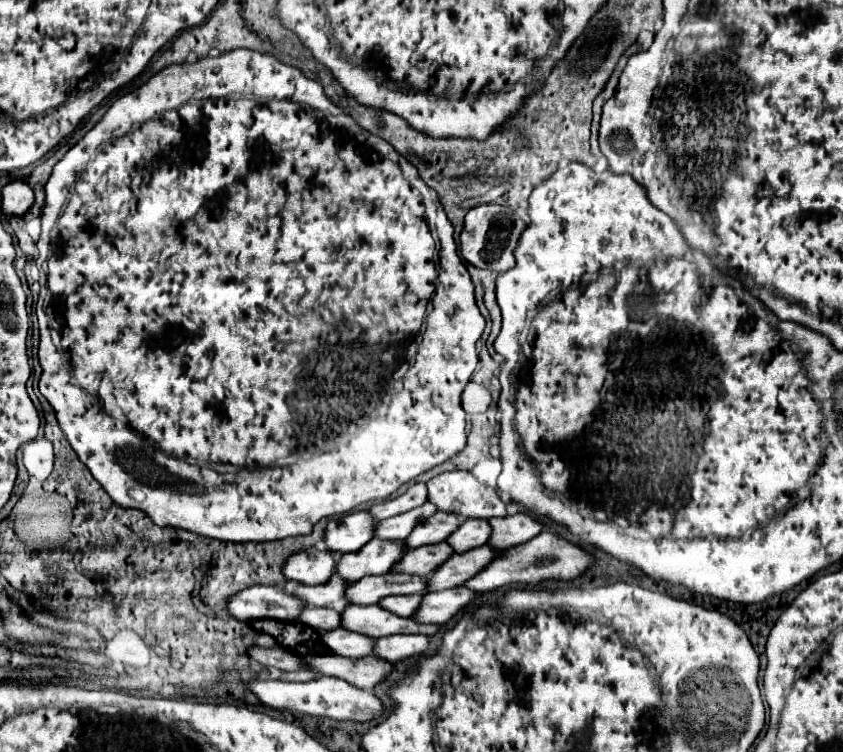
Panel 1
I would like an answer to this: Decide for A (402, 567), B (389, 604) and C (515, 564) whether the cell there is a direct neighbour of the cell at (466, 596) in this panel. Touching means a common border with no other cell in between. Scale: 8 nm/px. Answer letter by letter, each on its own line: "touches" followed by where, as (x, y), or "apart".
A: apart
B: touches (417, 606)
C: touches (470, 589)

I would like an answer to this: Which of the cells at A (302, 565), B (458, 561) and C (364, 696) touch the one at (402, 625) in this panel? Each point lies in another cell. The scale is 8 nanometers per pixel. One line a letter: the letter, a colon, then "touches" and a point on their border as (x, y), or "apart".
A: apart
B: apart
C: apart

